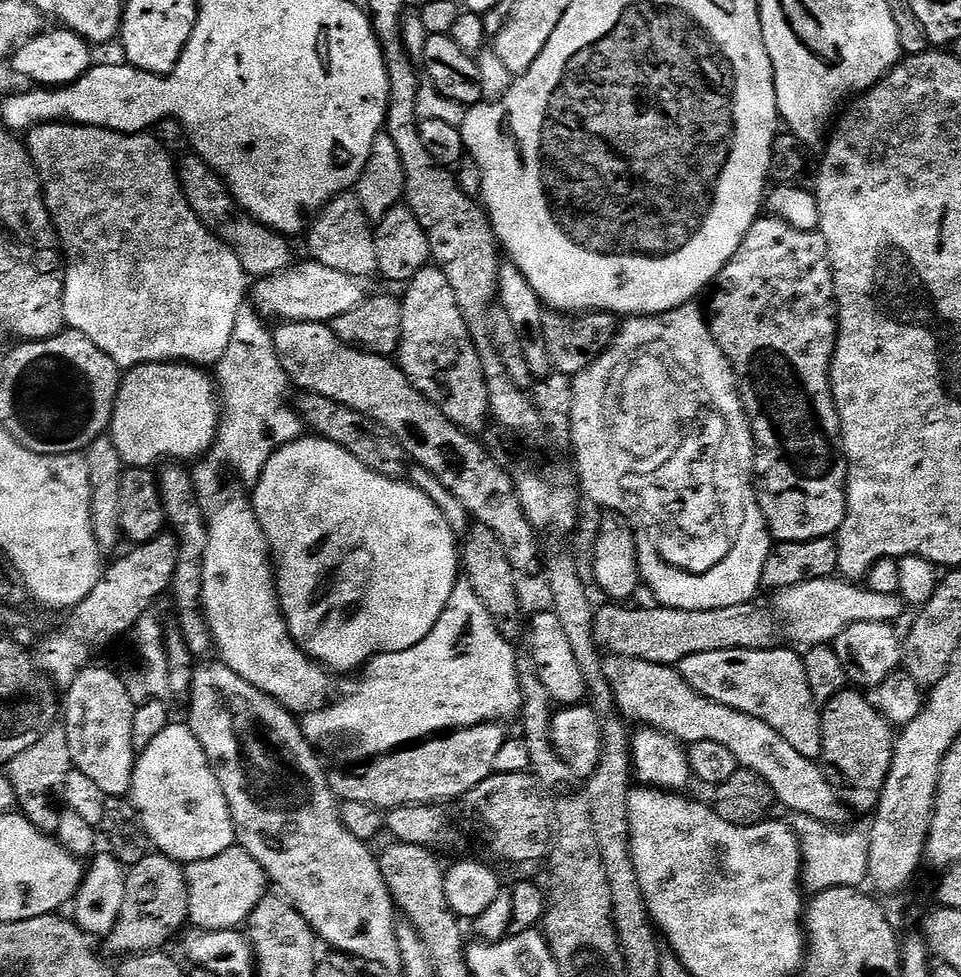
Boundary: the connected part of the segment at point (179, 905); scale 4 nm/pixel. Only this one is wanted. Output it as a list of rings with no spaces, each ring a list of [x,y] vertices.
[[[149,854],[127,869],[124,881],[126,898],[122,898],[122,914],[118,914],[114,930],[106,937],[109,950],[116,958],[127,958],[167,949],[168,940],[179,937],[180,927],[188,924],[188,883],[184,868],[168,856]]]

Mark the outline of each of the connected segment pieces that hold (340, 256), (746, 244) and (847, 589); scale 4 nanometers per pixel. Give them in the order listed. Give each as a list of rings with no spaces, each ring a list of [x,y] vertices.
[[[341,194],[335,196],[329,204],[320,209],[318,215],[311,221],[307,229],[308,252],[313,261],[322,266],[330,266],[330,270],[342,270],[342,274],[350,274],[357,278],[377,275],[376,270],[376,238],[373,225],[368,215],[362,210],[362,202],[354,194]]]
[[[771,214],[761,215],[750,226],[750,230],[742,238],[742,246],[734,254],[731,262],[716,275],[710,285],[706,319],[708,329],[712,331],[714,342],[726,354],[730,366],[736,375],[736,388],[740,391],[740,401],[744,404],[744,412],[748,415],[751,443],[756,443],[756,472],[754,471],[754,487],[756,500],[760,504],[762,514],[766,518],[772,539],[776,542],[806,542],[817,540],[823,536],[835,537],[839,532],[844,515],[848,509],[848,464],[844,460],[844,445],[840,442],[840,419],[836,403],[832,397],[832,355],[836,349],[838,331],[838,309],[836,306],[836,287],[832,281],[832,264],[828,260],[826,238],[817,230],[798,230],[784,220],[778,220]]]
[[[831,576],[783,588],[771,598],[771,607],[782,625],[783,635],[785,632],[793,640],[793,645],[801,644],[796,646],[804,650],[831,645],[836,636],[854,626],[854,622],[896,622],[906,612],[906,605],[899,595],[874,594],[874,590],[859,583]]]

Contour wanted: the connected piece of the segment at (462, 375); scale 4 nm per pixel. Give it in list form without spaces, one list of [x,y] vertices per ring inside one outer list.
[[[429,266],[418,270],[404,290],[400,300],[402,334],[398,353],[401,370],[421,394],[450,418],[450,422],[469,434],[480,434],[484,423],[490,420],[486,378],[482,378],[482,362],[478,350],[474,350],[470,330],[466,330],[462,310],[458,310],[450,281],[440,268]]]

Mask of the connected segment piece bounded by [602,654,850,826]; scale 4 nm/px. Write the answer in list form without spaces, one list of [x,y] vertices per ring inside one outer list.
[[[611,654],[605,655],[602,661],[606,682],[610,682],[619,715],[625,721],[664,732],[684,746],[718,742],[718,746],[726,746],[726,750],[734,754],[739,767],[765,780],[773,797],[779,803],[781,800],[790,811],[797,812],[797,817],[817,820],[819,824],[829,826],[847,825],[844,823],[850,817],[850,809],[840,801],[840,795],[833,790],[823,767],[817,761],[798,754],[798,750],[794,750],[778,730],[750,714],[735,712],[733,708],[698,694],[675,667]]]

